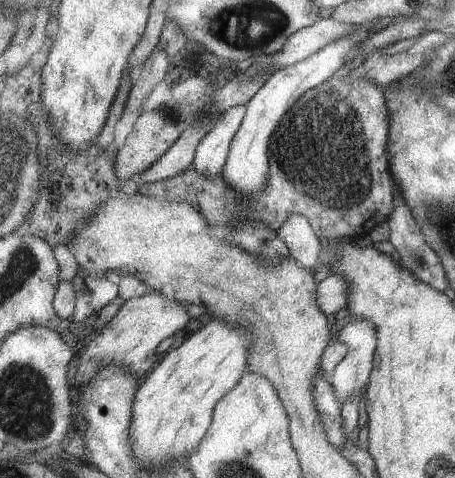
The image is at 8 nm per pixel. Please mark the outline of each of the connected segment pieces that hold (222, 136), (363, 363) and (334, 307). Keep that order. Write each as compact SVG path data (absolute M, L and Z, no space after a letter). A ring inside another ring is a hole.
M237 105L221 114L218 123L205 132L205 138L196 152L193 169L209 179L222 174L234 136L242 125L246 112L246 105Z
M355 319L341 330L337 338L347 343L349 350L331 374L335 394L342 404L358 395L366 400L366 388L375 366L378 330L371 321Z
M333 273L318 284L316 298L321 310L329 316L347 308L349 295L350 291L344 276Z

